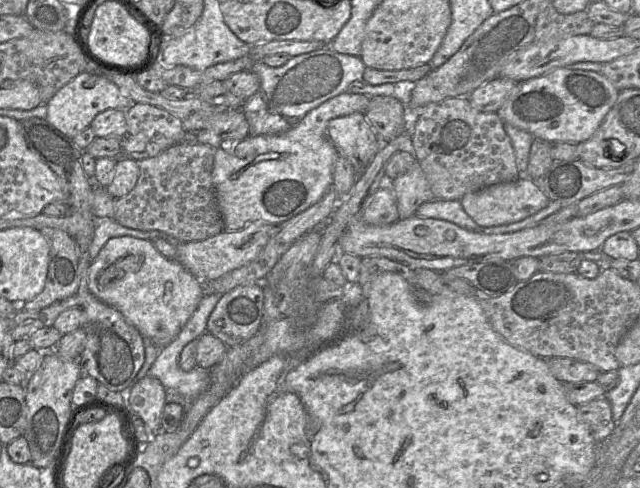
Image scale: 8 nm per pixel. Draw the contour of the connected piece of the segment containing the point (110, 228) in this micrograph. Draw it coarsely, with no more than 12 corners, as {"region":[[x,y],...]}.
{"region":[[97,218],[89,248],[90,264],[109,239],[165,239],[174,246],[179,239],[162,231],[124,227],[113,218]]}

